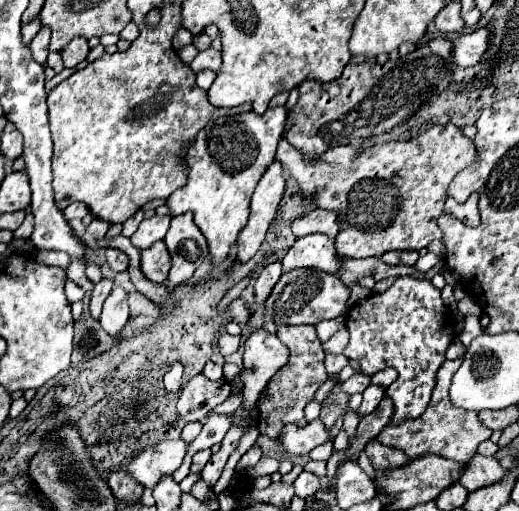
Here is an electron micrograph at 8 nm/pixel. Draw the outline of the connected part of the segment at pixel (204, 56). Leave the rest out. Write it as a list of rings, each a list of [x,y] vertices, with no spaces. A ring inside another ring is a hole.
[[[211,47],[205,51],[200,52],[190,63],[190,68],[192,68],[192,71],[195,73],[204,69],[210,69],[217,73],[220,69],[221,63],[221,53]]]

